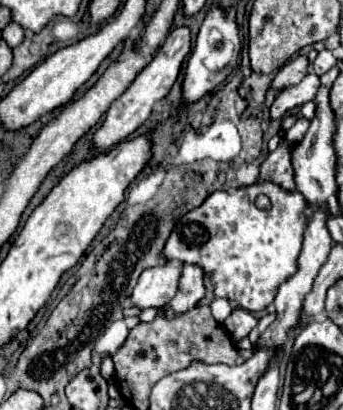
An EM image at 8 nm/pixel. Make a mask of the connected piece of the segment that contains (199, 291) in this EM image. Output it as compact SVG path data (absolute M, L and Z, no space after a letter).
M183 265L179 293L159 311L159 315L175 317L193 309L205 297L205 271L199 265Z

